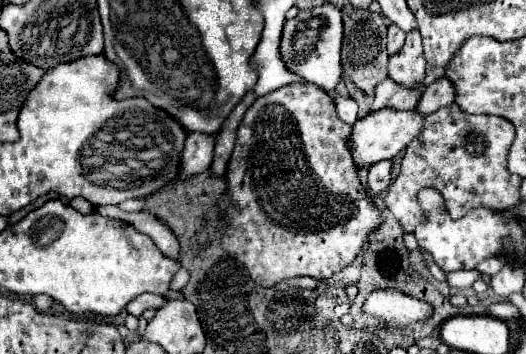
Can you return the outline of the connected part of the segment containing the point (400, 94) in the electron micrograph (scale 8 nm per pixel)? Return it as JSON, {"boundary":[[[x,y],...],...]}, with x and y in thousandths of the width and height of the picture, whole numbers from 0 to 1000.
{"boundary":[[[741,220],[726,226],[719,243],[715,243],[715,282],[707,288],[703,311],[700,316],[711,316],[711,311],[726,311],[726,305],[753,305],[753,311],[787,311],[791,294],[795,294],[795,277],[802,266],[802,249],[764,249],[757,243],[753,232],[745,232]]]}

